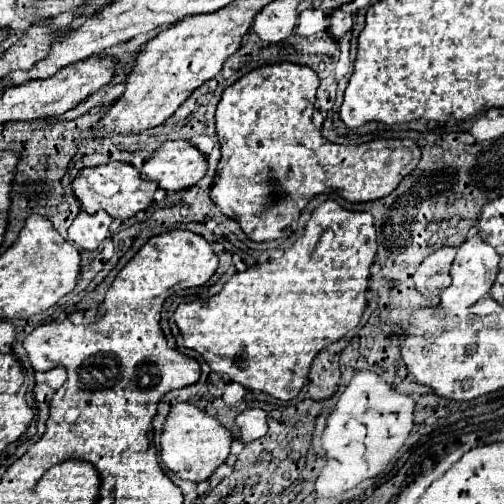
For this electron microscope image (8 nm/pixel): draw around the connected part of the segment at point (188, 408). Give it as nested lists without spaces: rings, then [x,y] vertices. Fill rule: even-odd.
[[[180,403],[170,411],[164,423],[160,457],[176,477],[200,483],[210,479],[210,475],[226,461],[230,453],[230,443],[232,443],[232,433],[226,427],[222,427],[214,417],[206,415],[204,411],[200,411],[190,403]]]

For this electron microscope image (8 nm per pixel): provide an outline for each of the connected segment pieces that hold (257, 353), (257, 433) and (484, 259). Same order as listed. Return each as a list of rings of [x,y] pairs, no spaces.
[[[324,201],[306,223],[304,235],[280,259],[270,259],[236,273],[220,293],[206,301],[180,303],[174,319],[184,337],[184,347],[196,349],[222,377],[288,401],[298,395],[310,371],[312,359],[334,341],[354,329],[366,309],[366,285],[376,255],[376,231],[370,213],[342,209],[336,201]]]
[[[244,409],[242,413],[238,413],[234,423],[236,423],[236,431],[238,431],[234,435],[234,439],[242,441],[242,443],[260,439],[268,431],[266,411],[262,411],[262,409]]]
[[[474,235],[470,241],[462,243],[458,247],[458,255],[454,259],[454,265],[452,265],[452,285],[440,295],[440,307],[444,307],[446,311],[452,311],[452,309],[460,309],[460,307],[470,307],[474,305],[480,297],[488,295],[490,293],[490,287],[492,283],[496,281],[496,273],[498,273],[498,253],[486,243],[482,241],[478,235]]]

